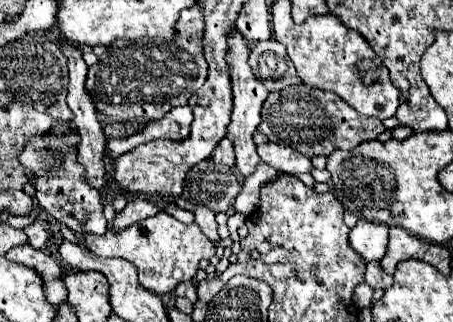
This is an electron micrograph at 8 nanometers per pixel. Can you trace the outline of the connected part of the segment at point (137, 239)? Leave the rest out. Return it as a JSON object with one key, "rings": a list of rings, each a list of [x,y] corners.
{"rings":[[[165,211],[141,219],[119,233],[109,229],[105,235],[85,235],[85,245],[99,257],[121,257],[131,261],[139,269],[139,283],[159,295],[169,293],[179,283],[195,277],[201,261],[209,261],[215,255],[215,245],[207,235],[203,235],[197,223],[183,225]]]}

